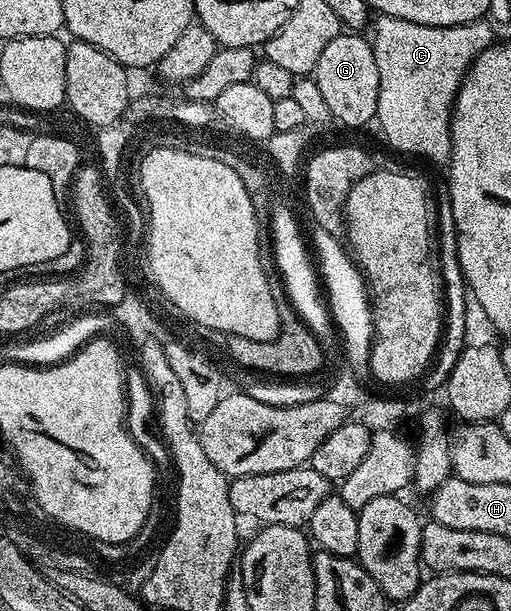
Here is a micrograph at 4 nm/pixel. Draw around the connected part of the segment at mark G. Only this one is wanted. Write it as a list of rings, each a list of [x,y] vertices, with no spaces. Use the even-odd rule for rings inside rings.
[[[340,32],[325,47],[325,52],[321,52],[321,60],[317,60],[313,75],[317,88],[321,88],[325,104],[329,104],[332,119],[343,126],[363,126],[366,122],[376,121],[379,95],[377,60],[375,49],[371,47],[370,41],[363,37],[359,32]]]

